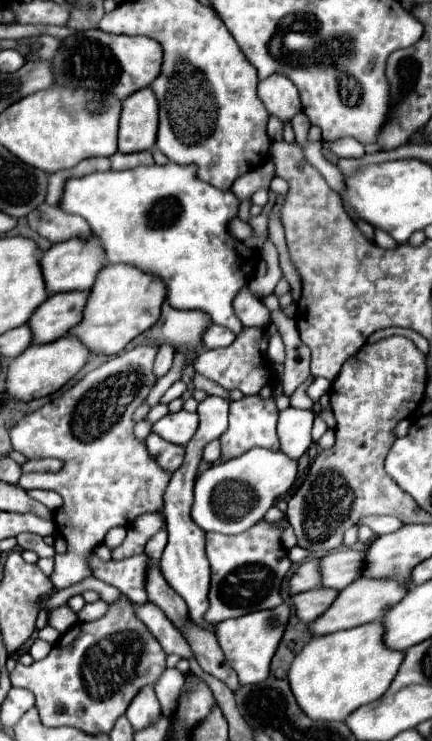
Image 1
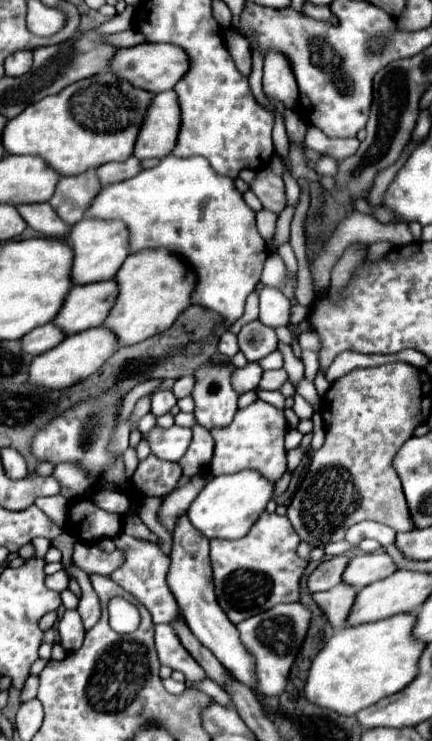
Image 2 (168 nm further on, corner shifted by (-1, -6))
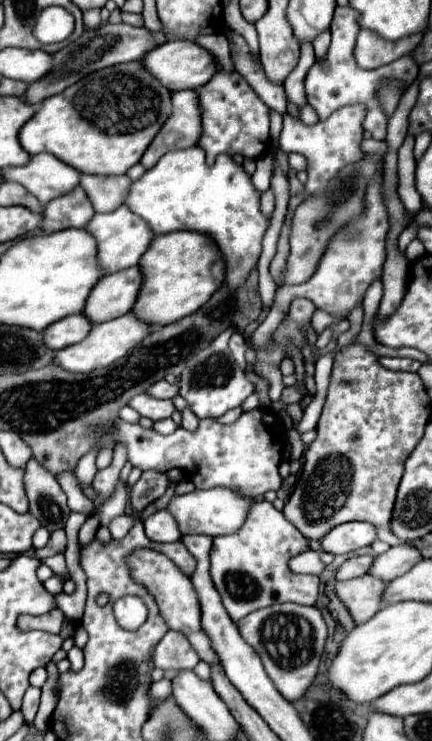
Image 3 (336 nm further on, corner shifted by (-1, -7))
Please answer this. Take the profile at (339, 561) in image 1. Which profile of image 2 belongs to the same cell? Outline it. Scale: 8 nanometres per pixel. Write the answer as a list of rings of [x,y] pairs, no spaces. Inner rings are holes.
[[[365,553],[361,557],[351,559],[351,565],[347,565],[343,573],[343,581],[361,589],[393,575],[395,571],[395,563],[387,553]]]

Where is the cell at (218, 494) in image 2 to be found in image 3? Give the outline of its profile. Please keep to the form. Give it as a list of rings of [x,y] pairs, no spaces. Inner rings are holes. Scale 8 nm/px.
[[[215,486],[209,490],[193,490],[189,494],[175,496],[167,508],[175,516],[181,534],[207,534],[215,538],[235,534],[243,526],[243,520],[247,518],[251,504],[253,498],[243,492],[235,492],[235,488]]]

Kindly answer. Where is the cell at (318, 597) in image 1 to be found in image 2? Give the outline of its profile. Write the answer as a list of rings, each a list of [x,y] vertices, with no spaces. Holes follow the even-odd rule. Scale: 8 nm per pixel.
[[[339,583],[329,591],[315,593],[313,597],[315,597],[317,605],[321,605],[321,609],[327,613],[327,619],[331,621],[331,625],[341,629],[347,625],[347,617],[351,613],[355,597],[357,597],[357,587]]]

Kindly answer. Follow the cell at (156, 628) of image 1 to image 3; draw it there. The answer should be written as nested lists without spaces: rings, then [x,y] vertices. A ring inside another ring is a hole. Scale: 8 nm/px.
[[[169,630],[155,646],[153,662],[155,662],[155,668],[163,668],[163,670],[171,670],[171,668],[193,670],[199,662],[199,656],[181,632]]]

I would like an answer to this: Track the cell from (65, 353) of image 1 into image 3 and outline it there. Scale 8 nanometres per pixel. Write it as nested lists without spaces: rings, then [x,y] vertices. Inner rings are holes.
[[[125,314],[125,316],[119,316],[115,320],[109,320],[109,322],[101,322],[101,324],[95,324],[91,328],[91,332],[87,334],[85,340],[73,344],[73,346],[67,346],[59,352],[55,352],[55,358],[53,358],[53,364],[67,370],[67,372],[73,372],[73,374],[89,374],[97,368],[105,368],[109,364],[113,364],[115,360],[123,358],[137,342],[141,342],[145,336],[149,334],[149,326],[139,322],[133,314]]]

